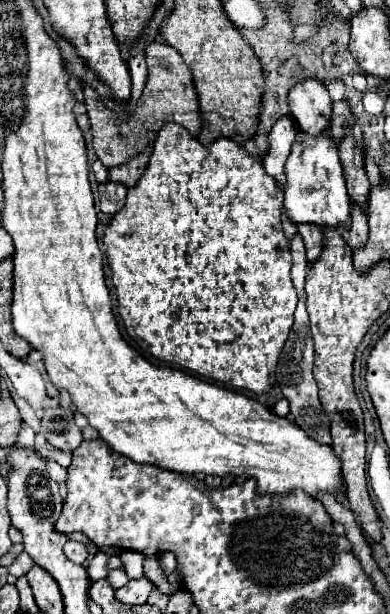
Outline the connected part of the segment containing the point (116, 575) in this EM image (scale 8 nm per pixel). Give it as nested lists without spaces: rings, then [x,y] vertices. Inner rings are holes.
[[[113,569],[113,571],[109,571],[107,579],[109,579],[109,583],[111,583],[115,589],[123,587],[123,585],[129,581],[129,577],[127,577],[127,573],[125,573],[123,569]]]

